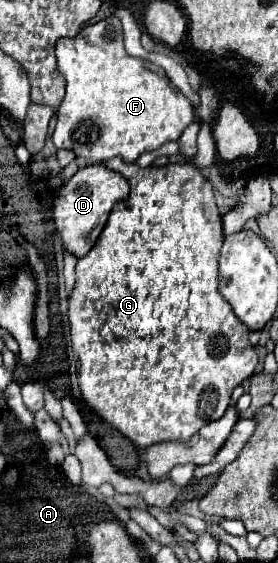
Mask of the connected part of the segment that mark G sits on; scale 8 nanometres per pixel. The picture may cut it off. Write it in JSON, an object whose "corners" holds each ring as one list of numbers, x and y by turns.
{"corners":[[113,158,105,162,105,166,123,174,129,182,131,192,125,200,113,206,111,216,97,244,91,248,91,252,77,260,77,268,75,268,77,280,75,280,73,294,69,298,69,324,71,324,71,336,73,336,73,356,77,360,77,372,79,372,79,390,87,406,103,422,119,430,125,438,129,438,139,448,149,448,159,442,177,442,177,440,185,442,185,440,191,440,191,436,197,434,207,422,219,420,223,416,223,412,229,406,229,398,233,390,243,380,253,376,259,361,256,351,249,344,249,328,239,322,231,306,223,300,223,296,217,290,219,254,221,254,221,244,225,240,221,214,215,204,211,182,199,172,199,168,191,164,167,164,161,168,155,168,155,166,141,168,137,164,125,164,121,158]]}

